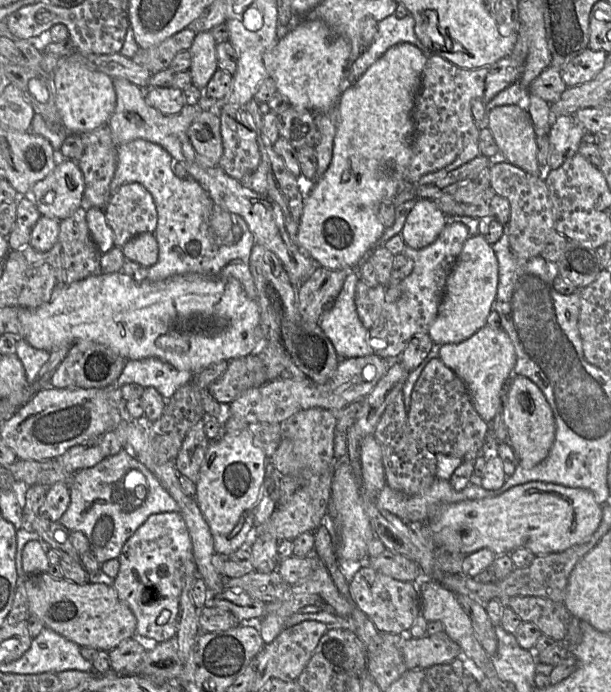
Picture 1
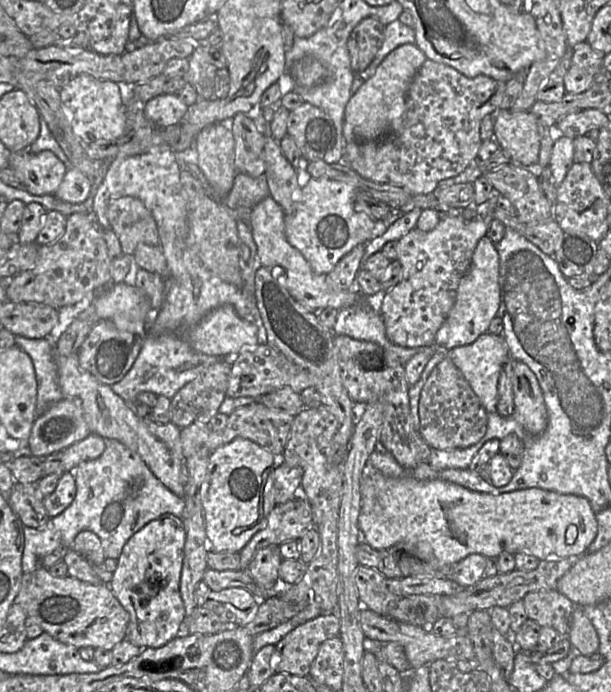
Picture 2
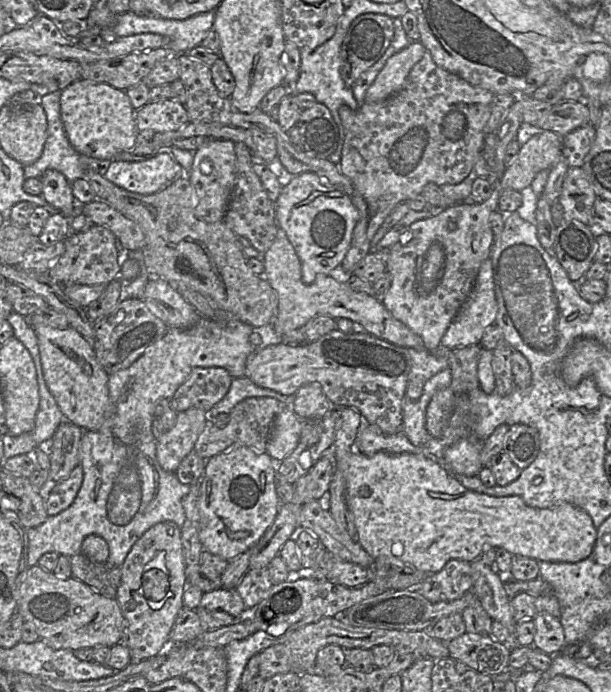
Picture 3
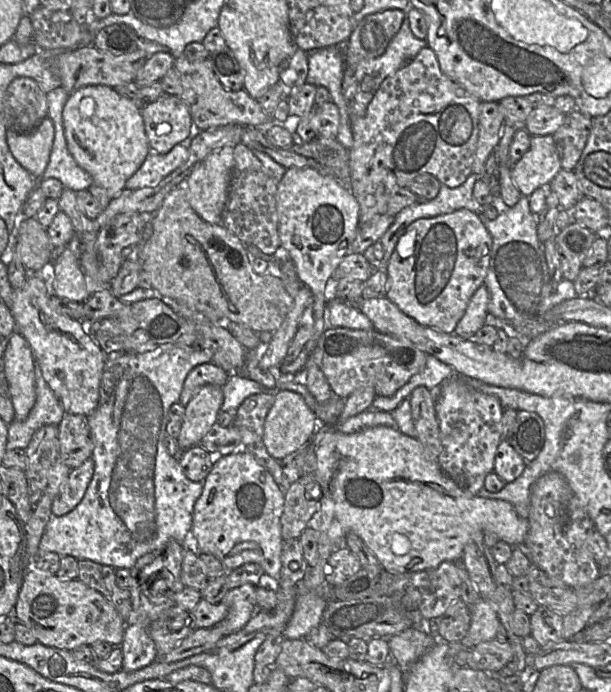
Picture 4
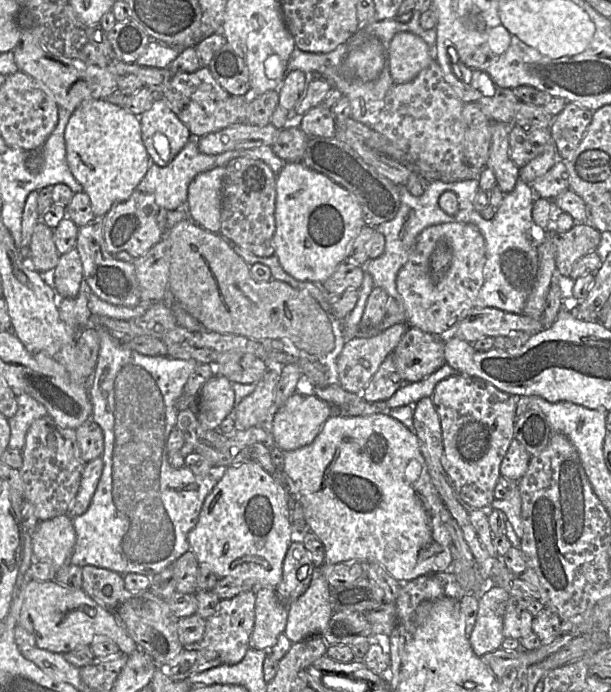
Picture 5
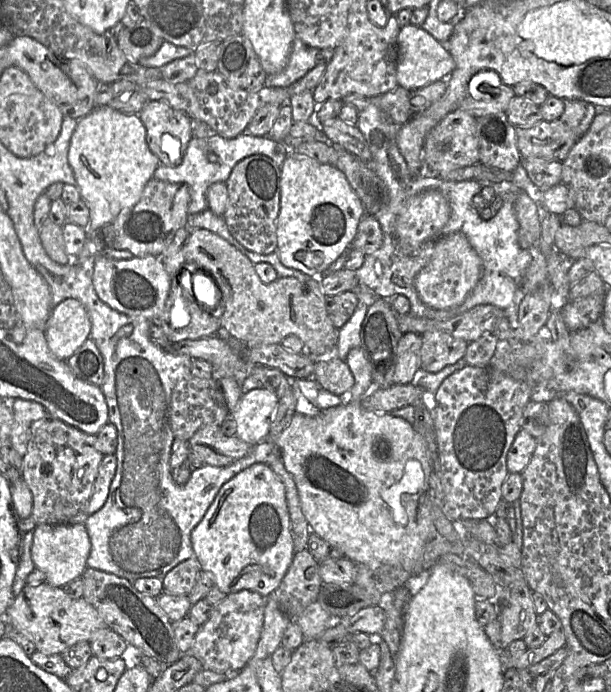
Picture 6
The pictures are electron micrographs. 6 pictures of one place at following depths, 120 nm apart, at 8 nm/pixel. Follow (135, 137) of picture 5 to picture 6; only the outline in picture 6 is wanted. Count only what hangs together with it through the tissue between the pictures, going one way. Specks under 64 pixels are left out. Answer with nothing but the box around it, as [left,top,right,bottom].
[68,105,160,235]

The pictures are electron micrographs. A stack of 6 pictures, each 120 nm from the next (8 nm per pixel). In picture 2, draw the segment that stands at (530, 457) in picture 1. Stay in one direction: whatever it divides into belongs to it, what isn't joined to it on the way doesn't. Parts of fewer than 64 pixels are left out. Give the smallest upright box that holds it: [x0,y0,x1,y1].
[512,362,548,435]

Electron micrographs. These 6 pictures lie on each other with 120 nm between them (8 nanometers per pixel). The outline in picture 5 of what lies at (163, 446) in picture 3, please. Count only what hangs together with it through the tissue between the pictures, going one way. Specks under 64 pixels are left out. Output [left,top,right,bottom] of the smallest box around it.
[195,374,234,430]

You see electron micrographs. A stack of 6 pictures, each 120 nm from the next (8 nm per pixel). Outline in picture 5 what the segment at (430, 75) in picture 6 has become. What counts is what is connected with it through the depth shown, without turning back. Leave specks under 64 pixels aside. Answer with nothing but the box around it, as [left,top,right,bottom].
[388,32,433,84]

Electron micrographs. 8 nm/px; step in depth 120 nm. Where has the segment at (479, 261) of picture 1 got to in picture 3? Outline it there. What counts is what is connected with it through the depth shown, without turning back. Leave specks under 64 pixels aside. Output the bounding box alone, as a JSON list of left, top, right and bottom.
[441,258,498,349]

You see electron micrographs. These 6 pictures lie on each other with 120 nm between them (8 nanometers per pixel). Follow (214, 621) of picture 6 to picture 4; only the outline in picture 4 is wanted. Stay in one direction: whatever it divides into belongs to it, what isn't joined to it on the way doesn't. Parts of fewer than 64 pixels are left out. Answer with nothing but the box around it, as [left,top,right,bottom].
[218,584,256,637]

